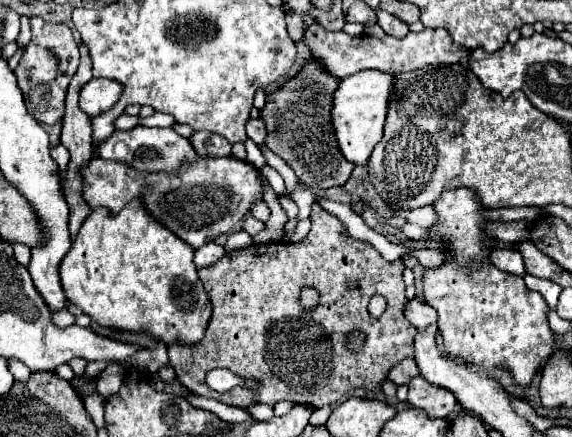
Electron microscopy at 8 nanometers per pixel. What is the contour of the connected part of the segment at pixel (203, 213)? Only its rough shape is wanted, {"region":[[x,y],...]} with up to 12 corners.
{"region":[[96,157],[90,207],[142,197],[194,249],[232,231],[264,197],[258,169],[200,157],[180,175]]}

